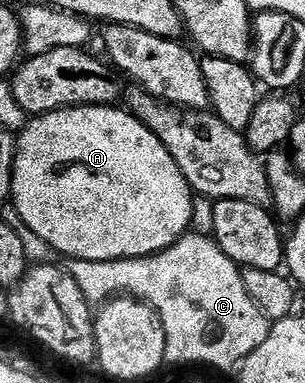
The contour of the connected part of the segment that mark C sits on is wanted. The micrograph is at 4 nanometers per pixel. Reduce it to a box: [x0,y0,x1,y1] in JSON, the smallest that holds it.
[75,234,272,366]

